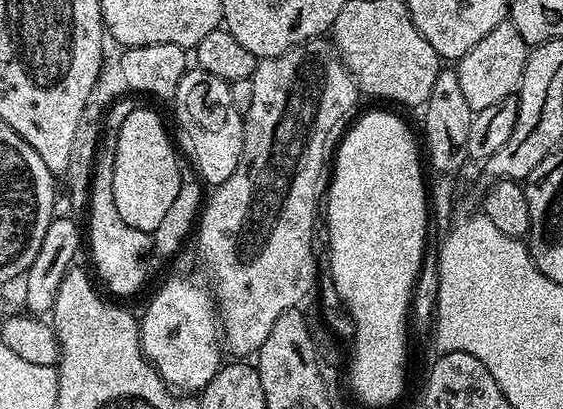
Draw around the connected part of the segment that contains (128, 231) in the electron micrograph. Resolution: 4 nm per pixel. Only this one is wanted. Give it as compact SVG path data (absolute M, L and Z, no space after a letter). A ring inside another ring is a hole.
M109 129L109 131L105 130L103 132L103 135L100 141L100 150L98 152L98 158L96 160L96 171L99 172L99 174L97 174L95 178L93 178L92 188L88 190L88 206L86 208L86 216L88 215L88 229L86 225L86 243L87 243L87 246L88 245L92 246L92 263L94 266L96 266L97 273L100 274L101 280L99 279L99 282L101 284L103 284L102 282L104 282L105 285L108 286L109 292L107 291L107 294L109 296L120 297L116 295L132 295L135 293L136 290L139 289L140 286L143 285L144 278L146 278L148 275L147 269L144 268L144 262L147 261L148 255L150 259L150 252L152 251L152 235L149 234L149 232L143 231L142 229L134 229L133 227L125 227L123 225L115 225L116 227L108 227L108 215L110 219L110 208L111 208L112 202L114 201L114 193L112 192L112 181L111 181L111 178L109 178L109 176L111 176L111 173L112 173L112 162L114 161L115 152L116 152L116 132L115 130L112 130L112 129Z

